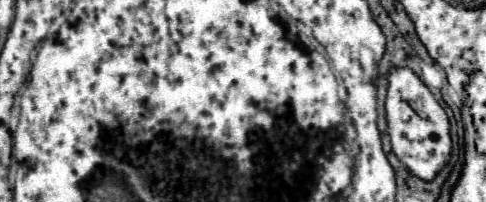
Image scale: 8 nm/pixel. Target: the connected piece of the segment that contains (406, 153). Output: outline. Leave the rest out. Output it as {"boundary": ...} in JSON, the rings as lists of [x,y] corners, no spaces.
{"boundary":[[[392,67],[388,71],[386,123],[396,157],[420,179],[430,181],[450,157],[452,139],[446,111],[440,107],[430,89],[408,67]]]}

